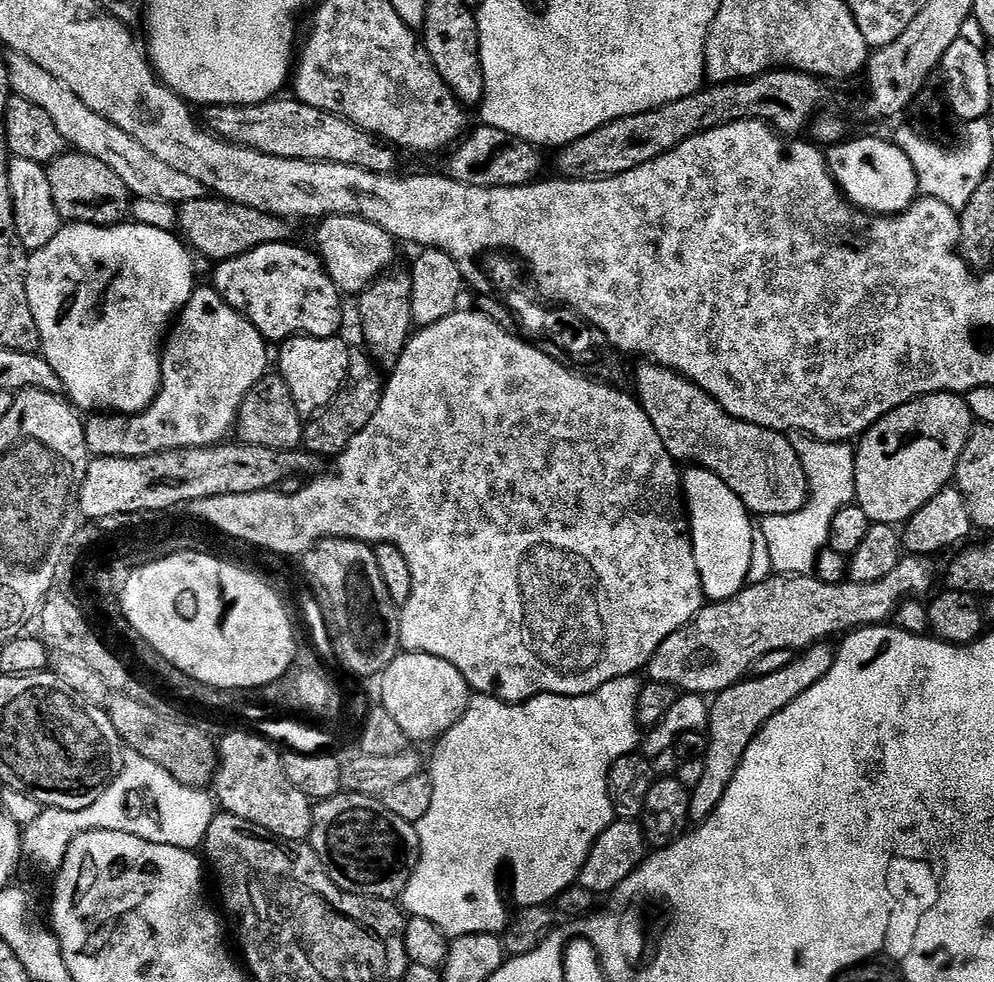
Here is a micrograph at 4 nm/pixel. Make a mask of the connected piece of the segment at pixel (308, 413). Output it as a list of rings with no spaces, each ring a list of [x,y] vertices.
[[[291,336],[289,340],[283,341],[279,348],[278,374],[286,382],[286,386],[290,386],[290,394],[294,394],[294,406],[298,406],[298,414],[302,418],[320,415],[332,405],[334,398],[347,384],[350,354],[353,349],[340,336]]]

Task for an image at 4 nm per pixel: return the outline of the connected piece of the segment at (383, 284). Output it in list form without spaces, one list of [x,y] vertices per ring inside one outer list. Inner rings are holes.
[[[395,269],[383,275],[359,295],[358,314],[362,336],[367,351],[374,360],[386,370],[395,368],[398,358],[411,339],[414,325],[412,323],[413,280],[409,271]]]

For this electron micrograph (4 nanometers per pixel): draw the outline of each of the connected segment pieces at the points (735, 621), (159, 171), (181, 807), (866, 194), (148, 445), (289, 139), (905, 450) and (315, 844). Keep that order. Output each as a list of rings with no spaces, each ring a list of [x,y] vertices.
[[[901,555],[898,566],[894,566],[894,570],[878,582],[848,580],[842,584],[831,584],[822,582],[815,574],[773,574],[762,582],[748,584],[734,598],[705,603],[686,627],[670,634],[670,638],[666,638],[652,656],[646,669],[647,679],[653,684],[668,684],[681,693],[696,693],[705,698],[724,692],[745,679],[753,671],[756,660],[770,654],[770,650],[807,650],[814,644],[831,641],[831,636],[839,637],[857,628],[880,626],[891,621],[901,603],[909,598],[927,597],[936,580],[938,584],[936,562],[931,556]]]
[[[8,52],[6,59],[13,93],[46,110],[54,126],[58,126],[58,134],[62,134],[65,145],[82,154],[90,154],[90,158],[98,158],[98,162],[110,166],[110,170],[114,170],[114,174],[118,174],[118,178],[126,182],[133,197],[154,198],[173,206],[205,199],[206,190],[202,182],[189,178],[187,174],[173,170],[171,166],[166,166],[166,162],[154,158],[154,154],[150,154],[150,150],[146,150],[142,142],[134,142],[134,138],[130,138],[126,130],[118,130],[118,126],[102,118],[102,114],[94,114],[94,110],[82,103],[78,94],[70,90],[70,86],[58,82],[54,74],[42,70],[42,66],[30,62],[30,58],[17,52]]]
[[[128,752],[124,758],[124,769],[118,774],[118,778],[94,802],[94,806],[86,806],[86,810],[58,810],[57,808],[45,808],[42,814],[38,814],[35,822],[30,822],[23,829],[24,856],[34,867],[44,867],[49,874],[60,871],[62,862],[66,858],[66,850],[70,850],[70,842],[78,838],[78,834],[89,832],[90,830],[118,830],[122,834],[134,834],[134,838],[142,838],[146,842],[155,844],[165,844],[166,846],[178,846],[189,850],[196,850],[203,845],[206,838],[206,830],[210,830],[210,822],[214,815],[214,800],[203,788],[191,788],[178,778],[166,774],[162,766],[154,766],[150,758],[142,758],[142,754]]]
[[[864,136],[861,140],[847,139],[826,152],[828,169],[832,172],[836,184],[840,187],[844,197],[862,212],[871,212],[877,216],[894,216],[898,212],[906,211],[918,198],[916,175],[914,166],[910,166],[910,158],[902,154],[902,150],[891,139],[879,140],[876,136]]]
[[[197,287],[192,293],[192,297],[186,302],[186,306],[180,309],[166,336],[166,343],[162,348],[160,358],[160,393],[154,398],[154,402],[145,412],[136,412],[132,416],[123,414],[92,414],[87,417],[84,433],[86,434],[86,446],[93,457],[113,456],[114,458],[138,458],[139,456],[149,456],[159,452],[169,452],[179,448],[211,448],[223,441],[227,432],[231,433],[235,429],[236,421],[240,415],[240,403],[246,398],[248,393],[256,383],[269,371],[268,368],[268,348],[269,345],[264,339],[264,335],[250,323],[246,317],[238,310],[224,301],[224,298],[217,294],[215,287]]]
[[[273,98],[265,104],[220,106],[215,109],[215,135],[242,148],[270,154],[274,158],[294,158],[306,162],[326,162],[354,166],[367,172],[392,174],[396,169],[398,149],[391,140],[370,134],[341,116],[306,106],[295,98]]]
[[[933,392],[930,396],[922,396],[915,400],[911,400],[909,404],[898,406],[893,412],[886,414],[881,418],[874,427],[868,429],[863,436],[859,437],[858,443],[854,448],[856,454],[855,503],[859,504],[862,510],[866,510],[866,514],[870,517],[873,524],[890,524],[893,526],[903,525],[918,509],[922,506],[926,506],[926,502],[930,502],[930,498],[934,498],[934,494],[938,494],[944,488],[949,487],[950,481],[956,475],[956,463],[958,462],[958,458],[962,454],[962,450],[966,446],[966,442],[974,427],[972,412],[968,409],[968,404],[964,400],[967,399],[960,394],[953,394],[951,392]]]
[[[343,790],[313,807],[310,843],[338,887],[376,900],[403,897],[420,861],[420,835],[415,824],[386,810],[383,799]]]

